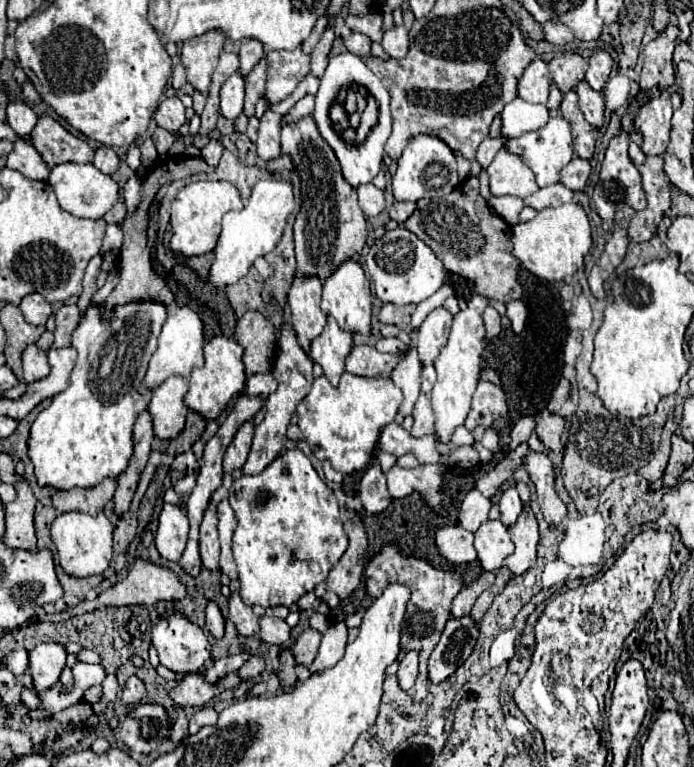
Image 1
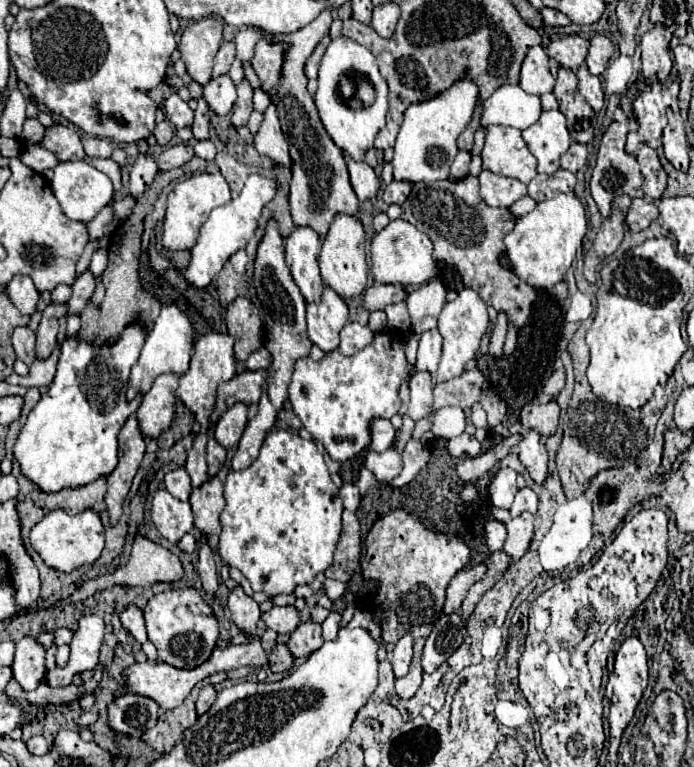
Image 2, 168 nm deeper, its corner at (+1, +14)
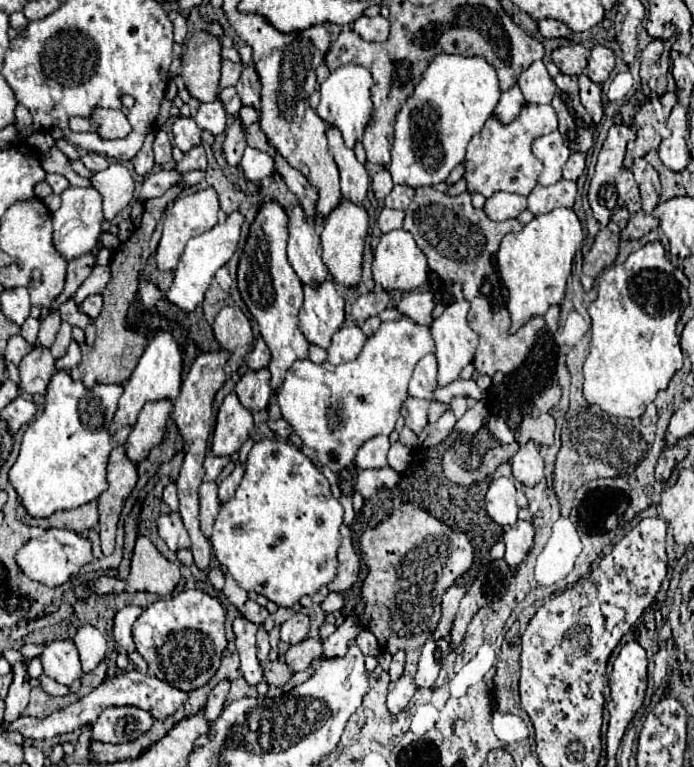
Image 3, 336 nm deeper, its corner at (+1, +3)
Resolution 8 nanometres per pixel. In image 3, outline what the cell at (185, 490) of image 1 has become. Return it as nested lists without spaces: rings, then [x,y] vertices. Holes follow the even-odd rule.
[[[168,483],[166,485],[164,503],[172,509],[172,513],[178,513],[178,487],[176,487],[176,483]]]

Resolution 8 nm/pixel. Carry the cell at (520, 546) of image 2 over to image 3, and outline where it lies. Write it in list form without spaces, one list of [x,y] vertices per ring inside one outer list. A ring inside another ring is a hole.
[[[518,521],[504,533],[504,543],[506,543],[504,561],[510,567],[516,567],[526,559],[532,547],[532,537],[534,537],[534,527],[532,523],[526,523],[526,521]]]

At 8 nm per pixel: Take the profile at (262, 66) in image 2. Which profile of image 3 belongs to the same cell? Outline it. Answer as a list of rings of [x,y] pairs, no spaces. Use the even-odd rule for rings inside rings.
[[[254,63],[246,65],[242,71],[240,81],[236,83],[238,87],[238,95],[242,99],[242,105],[252,105],[252,107],[260,107],[260,91],[262,91],[262,83],[260,77],[254,69]]]

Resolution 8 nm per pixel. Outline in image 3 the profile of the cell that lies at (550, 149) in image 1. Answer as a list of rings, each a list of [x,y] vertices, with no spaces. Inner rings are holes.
[[[552,131],[548,135],[538,137],[532,143],[532,153],[544,165],[544,171],[540,173],[538,183],[540,185],[554,185],[556,181],[562,179],[562,167],[568,161],[572,151],[566,147],[562,135],[558,131]]]

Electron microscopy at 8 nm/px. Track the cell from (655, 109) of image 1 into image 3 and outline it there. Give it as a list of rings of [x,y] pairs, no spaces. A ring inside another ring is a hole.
[[[660,97],[651,98],[638,109],[634,117],[634,125],[638,125],[636,139],[627,144],[624,168],[630,168],[634,159],[644,157],[659,147],[662,141],[659,133],[671,133],[666,126],[667,119]]]

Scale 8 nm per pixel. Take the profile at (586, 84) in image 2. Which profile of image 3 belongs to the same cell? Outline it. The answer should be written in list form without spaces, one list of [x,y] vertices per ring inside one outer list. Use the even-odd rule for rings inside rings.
[[[580,75],[578,81],[580,81],[580,99],[582,99],[582,105],[592,115],[594,123],[600,123],[600,119],[604,116],[602,87],[598,83],[592,83],[586,75]]]

